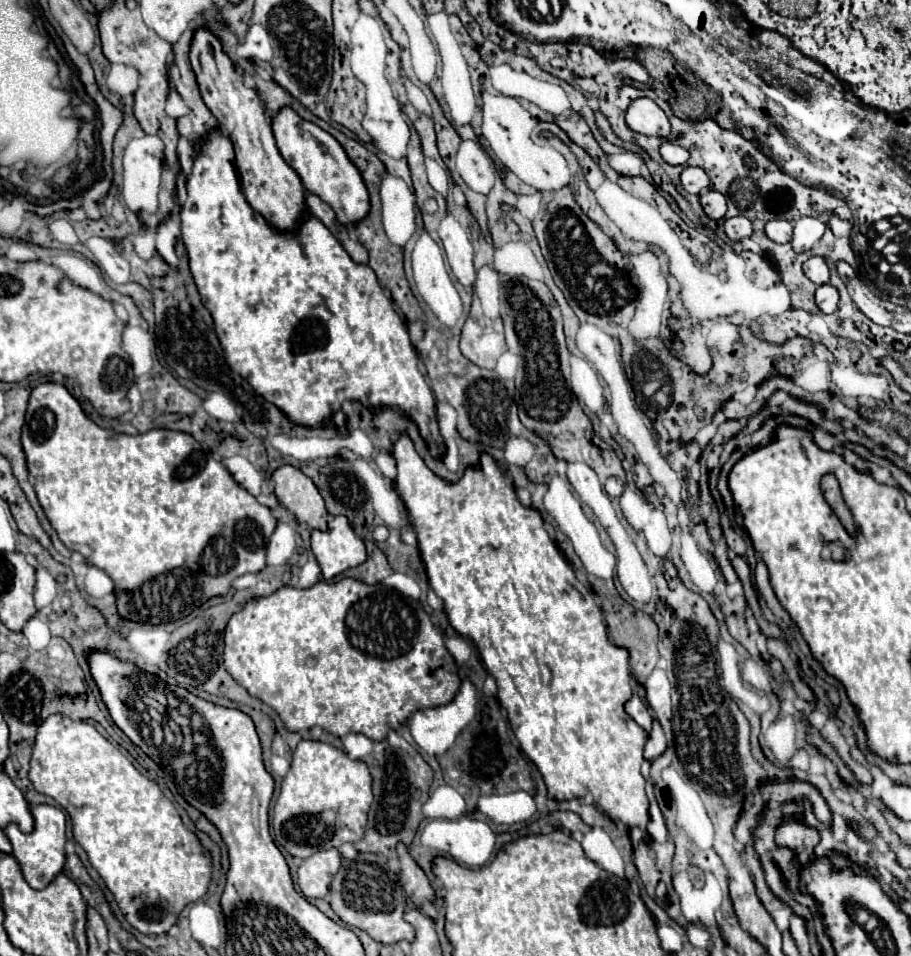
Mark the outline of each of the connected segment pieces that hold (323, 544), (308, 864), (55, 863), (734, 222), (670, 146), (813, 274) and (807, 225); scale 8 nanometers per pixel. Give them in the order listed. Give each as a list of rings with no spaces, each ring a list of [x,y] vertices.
[[[345,516],[329,520],[327,532],[311,532],[311,550],[323,570],[323,578],[331,580],[347,568],[359,566],[367,560],[367,550],[361,538],[355,536]]]
[[[337,848],[319,850],[299,866],[299,888],[307,898],[325,898],[329,884],[341,868],[341,854]]]
[[[41,804],[41,806],[33,806],[31,808],[31,814],[35,818],[35,830],[31,834],[23,834],[19,830],[17,824],[9,824],[5,828],[5,834],[7,838],[11,840],[11,846],[13,846],[13,856],[17,858],[17,862],[21,864],[21,870],[23,870],[23,876],[27,880],[27,884],[35,890],[43,890],[45,886],[51,884],[51,880],[63,872],[63,866],[67,862],[67,854],[65,854],[65,842],[67,842],[67,818],[65,814],[55,808],[55,806],[47,806],[47,804]]]
[[[735,216],[725,220],[725,234],[729,236],[729,240],[739,242],[741,238],[747,238],[753,234],[753,222],[747,216]]]
[[[665,140],[661,144],[661,156],[667,164],[681,164],[683,166],[689,160],[689,152],[683,146],[679,146],[675,142],[669,142],[669,140]]]
[[[811,256],[803,262],[803,272],[807,274],[807,278],[811,282],[815,282],[817,286],[827,284],[829,282],[829,266],[827,260],[821,256]]]
[[[803,216],[797,220],[795,224],[795,232],[793,232],[793,250],[795,252],[805,252],[811,250],[813,244],[825,234],[827,224],[821,222],[819,218],[811,218],[811,216]]]

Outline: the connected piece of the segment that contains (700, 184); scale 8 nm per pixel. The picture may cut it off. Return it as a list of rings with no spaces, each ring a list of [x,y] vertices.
[[[685,166],[681,174],[681,184],[689,194],[699,194],[703,188],[709,186],[709,176],[699,166]]]

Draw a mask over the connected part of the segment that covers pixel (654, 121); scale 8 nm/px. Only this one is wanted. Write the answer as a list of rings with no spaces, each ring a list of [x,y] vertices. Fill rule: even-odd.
[[[637,98],[631,102],[629,110],[627,110],[627,126],[633,132],[645,134],[645,136],[669,136],[671,124],[665,116],[665,112],[657,106],[655,100],[651,98]]]

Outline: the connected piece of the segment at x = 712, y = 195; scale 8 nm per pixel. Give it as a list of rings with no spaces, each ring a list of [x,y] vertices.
[[[707,188],[707,190],[703,190],[703,192],[699,194],[699,198],[701,198],[703,210],[705,210],[705,214],[707,214],[709,218],[719,220],[719,218],[725,216],[725,212],[727,212],[727,198],[725,198],[721,192]]]

